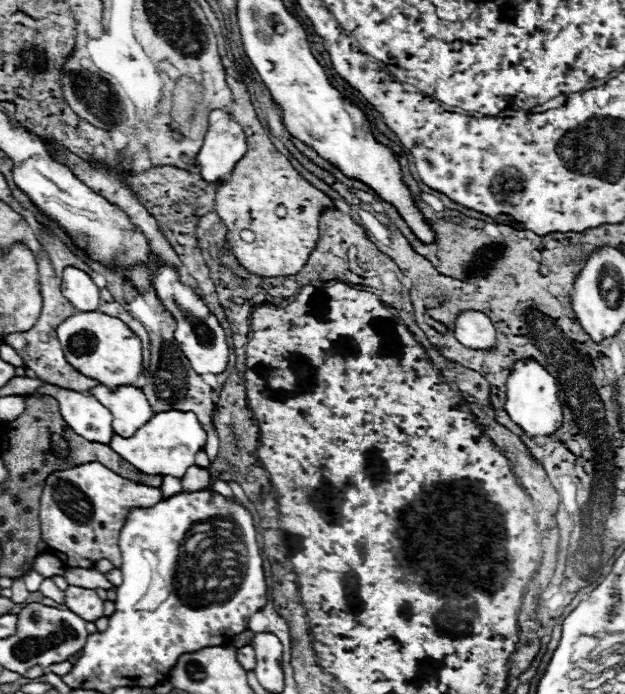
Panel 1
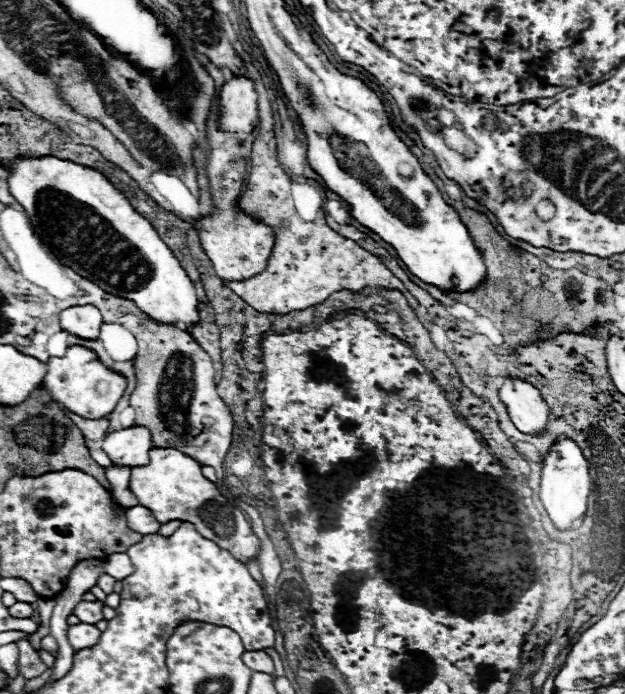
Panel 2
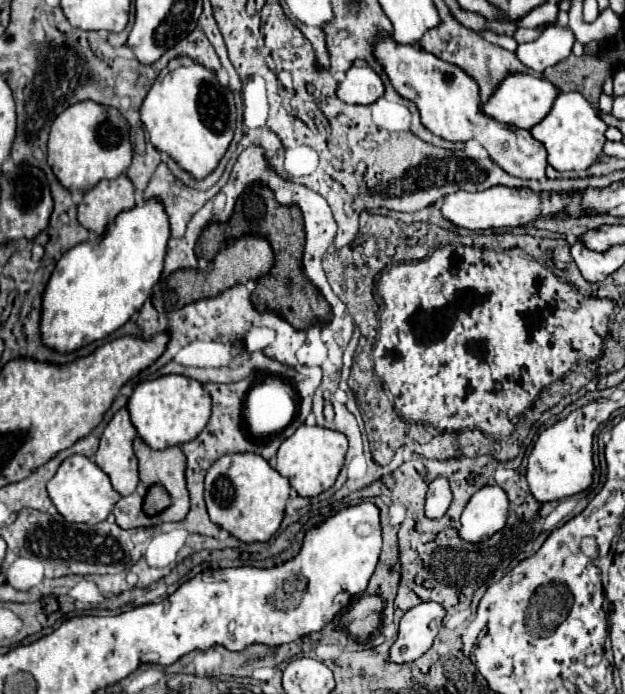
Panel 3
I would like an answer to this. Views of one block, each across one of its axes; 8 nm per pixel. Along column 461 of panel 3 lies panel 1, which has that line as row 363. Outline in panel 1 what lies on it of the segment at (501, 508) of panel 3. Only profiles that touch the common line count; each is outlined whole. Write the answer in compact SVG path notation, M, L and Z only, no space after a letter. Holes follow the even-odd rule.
M534 360L518 362L508 378L508 390L506 390L506 406L504 410L508 412L508 416L512 418L514 424L518 424L522 428L522 432L530 438L546 438L558 432L558 428L562 426L562 406L558 402L558 390L556 390L556 382L554 378Z

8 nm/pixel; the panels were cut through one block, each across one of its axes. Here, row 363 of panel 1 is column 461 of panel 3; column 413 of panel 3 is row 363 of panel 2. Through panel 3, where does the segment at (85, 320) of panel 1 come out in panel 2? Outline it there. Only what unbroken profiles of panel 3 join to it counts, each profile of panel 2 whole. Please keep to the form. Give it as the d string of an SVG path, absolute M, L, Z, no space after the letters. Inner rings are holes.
M70 346L62 358L50 358L46 366L48 372L42 386L50 392L50 398L60 404L62 410L70 410L88 420L106 418L126 390L126 378L108 370L92 350L82 346Z

